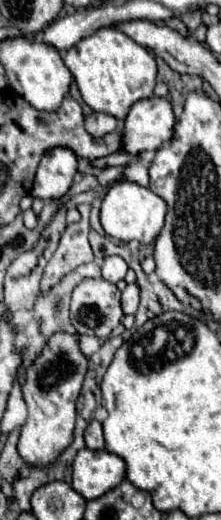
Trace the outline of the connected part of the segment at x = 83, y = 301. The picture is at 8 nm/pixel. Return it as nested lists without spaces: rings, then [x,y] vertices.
[[[84,279],[78,283],[78,287],[72,293],[70,303],[70,319],[72,325],[80,335],[92,335],[98,339],[108,339],[112,329],[122,321],[124,313],[120,309],[120,289],[114,283],[108,283],[106,279]]]

